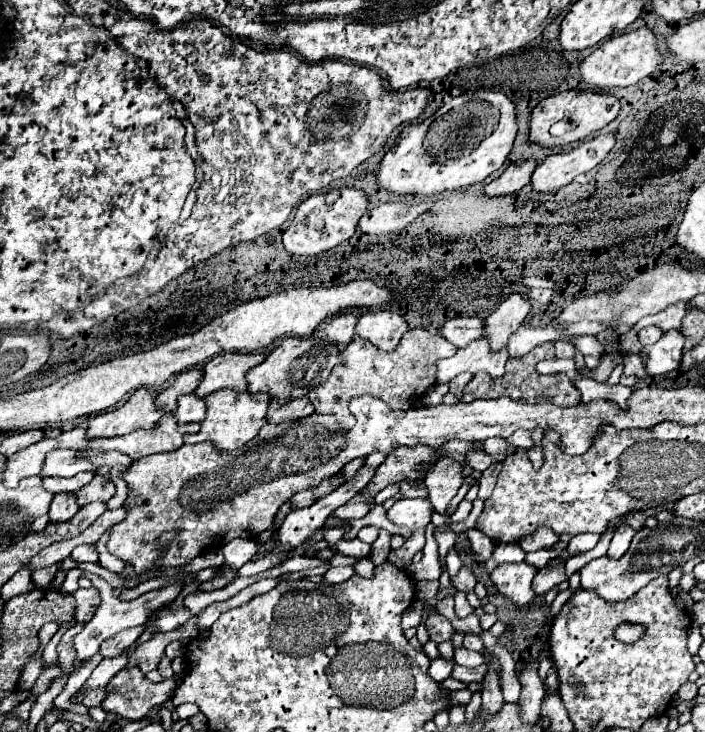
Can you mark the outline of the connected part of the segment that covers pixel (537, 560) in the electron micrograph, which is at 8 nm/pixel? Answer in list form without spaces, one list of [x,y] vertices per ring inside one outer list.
[[[541,549],[536,552],[527,553],[525,561],[530,565],[537,567],[537,569],[542,569],[547,566],[547,563],[550,560],[557,558],[560,554],[560,550],[550,551]]]

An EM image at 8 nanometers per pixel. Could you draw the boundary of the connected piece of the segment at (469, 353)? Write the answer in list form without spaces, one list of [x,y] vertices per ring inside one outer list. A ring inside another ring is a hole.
[[[485,337],[471,341],[453,357],[437,361],[437,383],[449,383],[463,371],[469,371],[473,375],[479,371],[487,371],[493,377],[503,377],[507,355],[507,347],[503,347],[503,351],[491,351],[491,345]]]

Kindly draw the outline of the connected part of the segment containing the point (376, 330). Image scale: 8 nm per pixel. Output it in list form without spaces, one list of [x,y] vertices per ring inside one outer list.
[[[367,311],[359,317],[357,323],[357,335],[371,341],[375,347],[383,351],[393,351],[403,333],[407,331],[407,321],[401,313],[395,311]]]

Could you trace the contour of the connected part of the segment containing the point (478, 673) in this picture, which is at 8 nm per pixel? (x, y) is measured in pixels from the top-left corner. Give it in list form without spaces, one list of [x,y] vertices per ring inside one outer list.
[[[481,663],[481,665],[479,665],[479,667],[475,667],[475,669],[455,665],[455,669],[453,669],[453,675],[451,675],[451,677],[459,679],[459,681],[463,681],[463,683],[483,683],[485,675],[487,675],[487,665],[485,665],[485,663]]]

